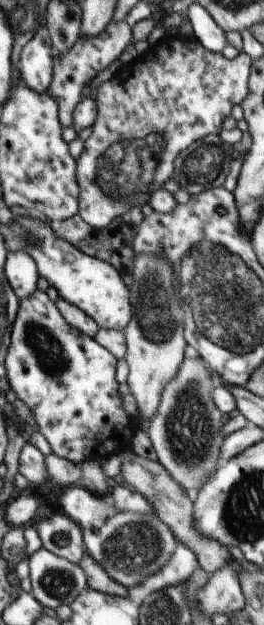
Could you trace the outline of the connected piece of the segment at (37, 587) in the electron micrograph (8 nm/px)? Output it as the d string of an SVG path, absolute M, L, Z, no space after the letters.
M41 548L29 560L32 596L42 605L52 609L62 604L71 605L88 587L83 570L78 564L56 556Z

